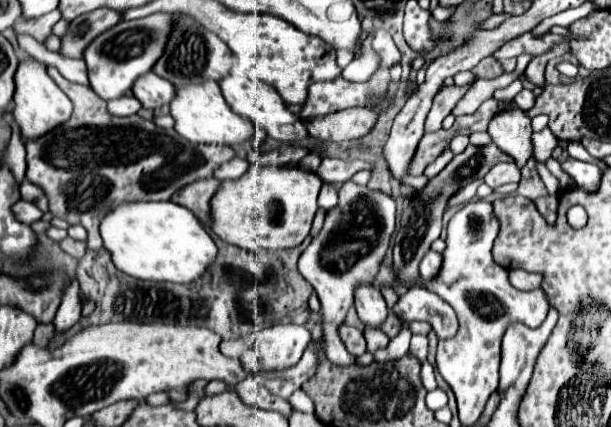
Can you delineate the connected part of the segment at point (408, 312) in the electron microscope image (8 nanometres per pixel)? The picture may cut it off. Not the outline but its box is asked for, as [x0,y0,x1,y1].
[392,285,458,341]

